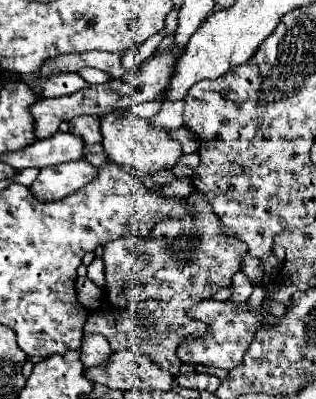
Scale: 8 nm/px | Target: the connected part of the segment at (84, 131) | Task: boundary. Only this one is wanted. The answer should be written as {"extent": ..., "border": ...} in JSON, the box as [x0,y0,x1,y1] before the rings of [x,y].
{"extent":[69,116,103,144],"border":[[[77,116],[69,122],[69,132],[79,136],[85,144],[101,144],[103,136],[99,130],[99,118],[97,116]]]}

